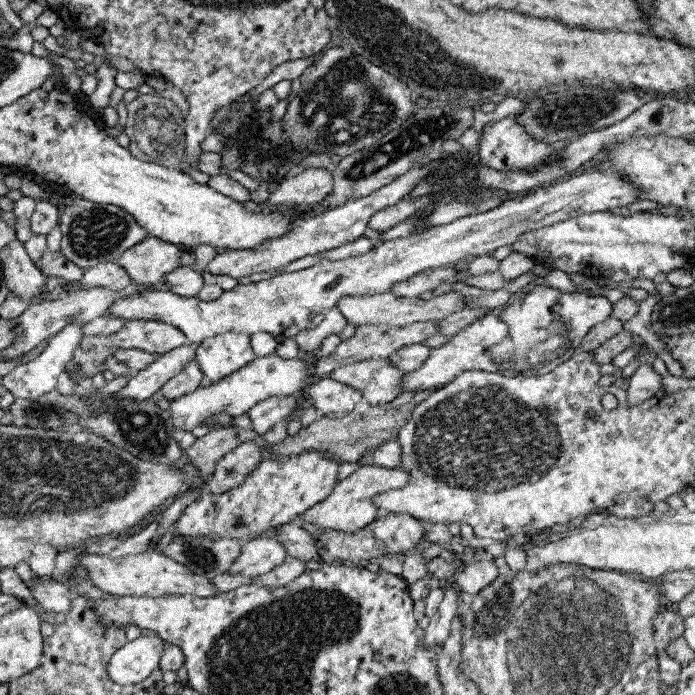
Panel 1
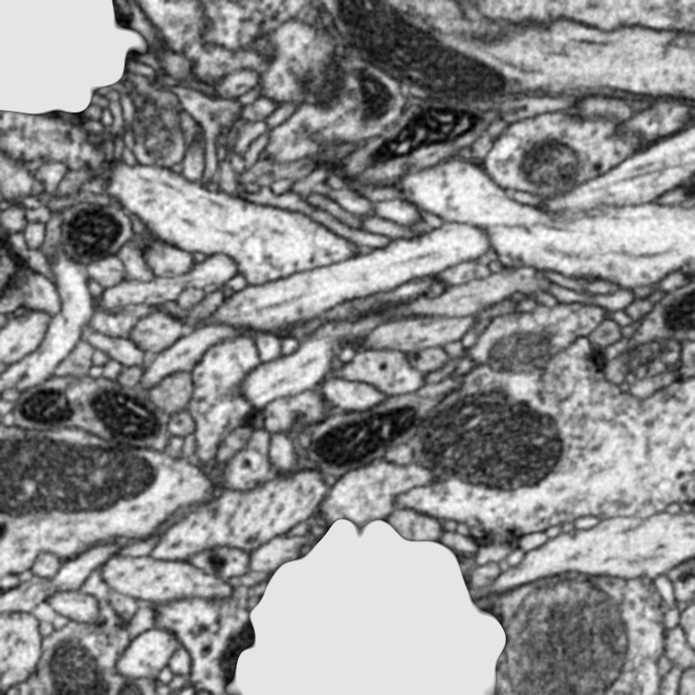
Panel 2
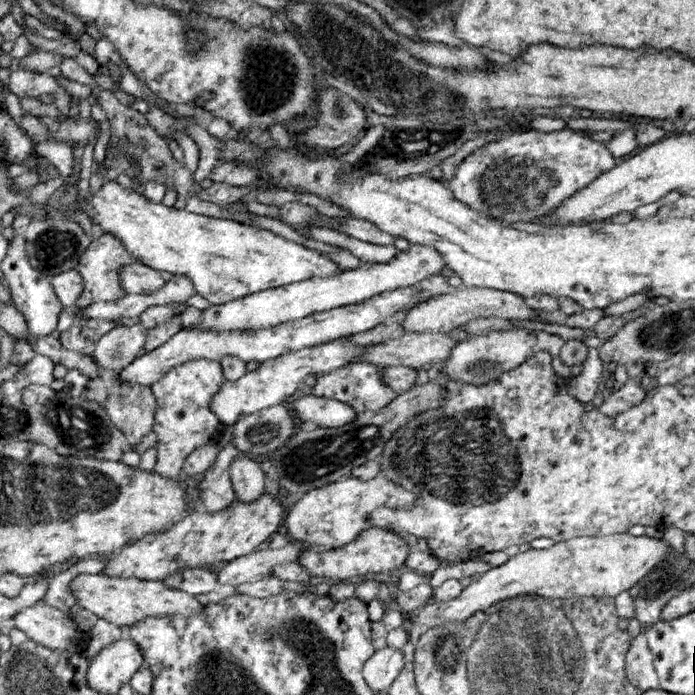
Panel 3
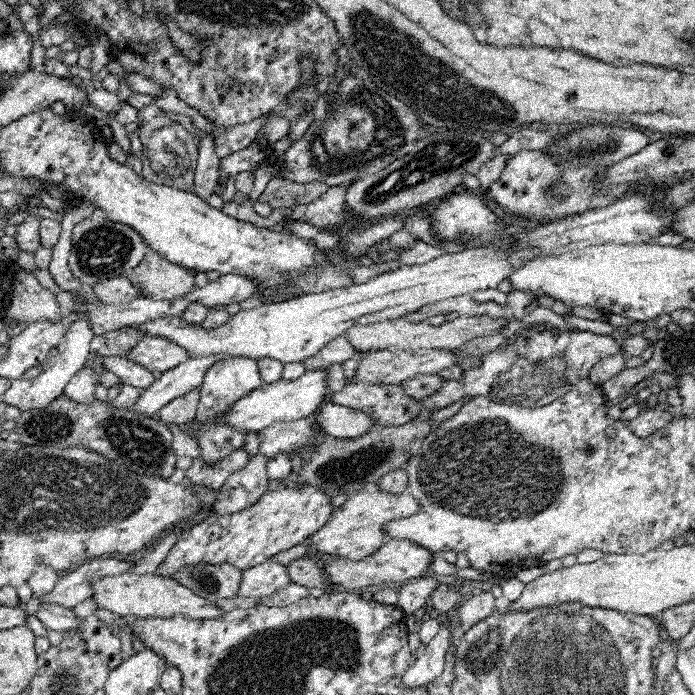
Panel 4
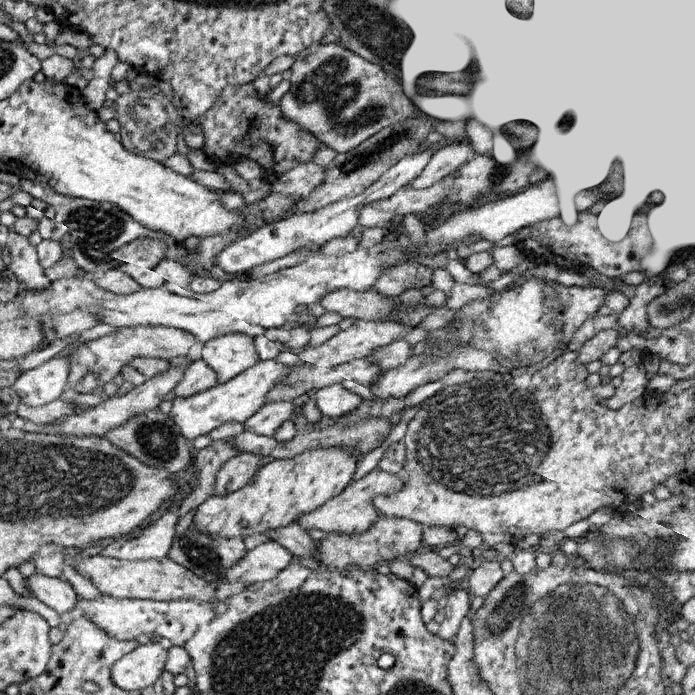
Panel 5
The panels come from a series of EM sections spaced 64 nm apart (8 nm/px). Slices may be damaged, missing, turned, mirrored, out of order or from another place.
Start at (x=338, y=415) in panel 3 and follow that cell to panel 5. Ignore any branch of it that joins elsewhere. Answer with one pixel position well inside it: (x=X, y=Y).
(x=335, y=402)

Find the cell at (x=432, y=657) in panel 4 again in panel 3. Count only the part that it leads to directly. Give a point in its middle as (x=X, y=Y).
(x=384, y=667)

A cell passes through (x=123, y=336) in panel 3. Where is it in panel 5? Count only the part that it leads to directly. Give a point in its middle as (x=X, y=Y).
(x=93, y=363)

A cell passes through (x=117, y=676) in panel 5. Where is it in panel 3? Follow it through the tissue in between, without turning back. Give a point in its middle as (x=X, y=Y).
(x=114, y=666)

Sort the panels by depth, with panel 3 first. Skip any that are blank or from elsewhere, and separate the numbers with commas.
3, 2, 4, 1, 5

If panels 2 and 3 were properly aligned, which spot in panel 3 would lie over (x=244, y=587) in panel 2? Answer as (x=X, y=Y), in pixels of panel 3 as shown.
(x=205, y=604)

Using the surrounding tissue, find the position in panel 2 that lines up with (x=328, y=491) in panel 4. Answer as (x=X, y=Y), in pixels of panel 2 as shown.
(x=327, y=465)

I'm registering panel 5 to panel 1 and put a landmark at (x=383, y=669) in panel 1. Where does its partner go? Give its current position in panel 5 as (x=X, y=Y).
(x=391, y=673)

